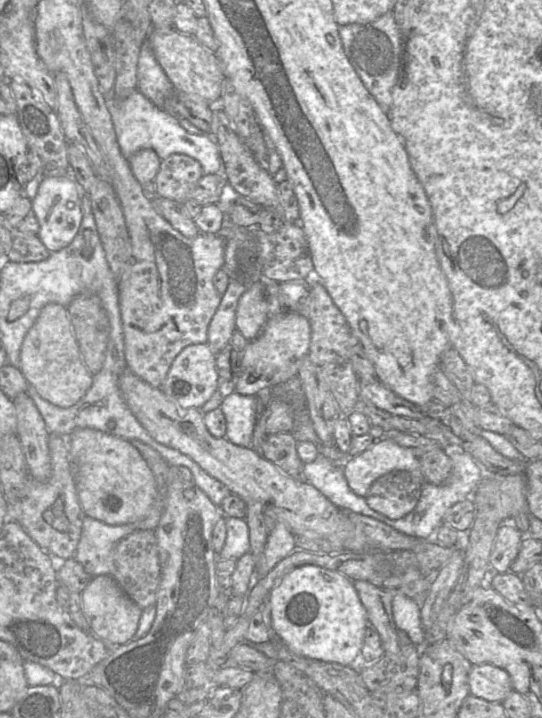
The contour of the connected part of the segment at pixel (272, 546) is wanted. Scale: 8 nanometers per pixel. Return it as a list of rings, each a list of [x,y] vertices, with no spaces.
[[[276,520],[276,526],[269,533],[267,543],[257,567],[251,575],[248,591],[244,596],[249,596],[256,583],[272,570],[281,560],[294,551],[296,537],[283,523]]]

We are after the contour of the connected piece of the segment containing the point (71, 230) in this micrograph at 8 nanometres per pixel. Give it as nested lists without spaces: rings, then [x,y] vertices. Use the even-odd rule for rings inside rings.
[[[44,177],[36,196],[31,200],[32,211],[39,222],[37,236],[50,253],[68,246],[79,231],[83,214],[77,184],[70,177]],[[69,202],[75,203],[75,206],[70,208]]]

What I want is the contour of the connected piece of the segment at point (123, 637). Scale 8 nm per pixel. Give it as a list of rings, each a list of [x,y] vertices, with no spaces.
[[[109,574],[91,578],[81,592],[82,610],[88,618],[90,632],[107,644],[123,645],[132,641],[142,610]]]

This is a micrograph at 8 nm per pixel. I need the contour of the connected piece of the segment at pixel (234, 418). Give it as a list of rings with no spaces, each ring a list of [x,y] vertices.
[[[238,392],[223,397],[220,406],[226,419],[225,438],[241,447],[251,447],[254,428],[260,414],[260,399]]]

